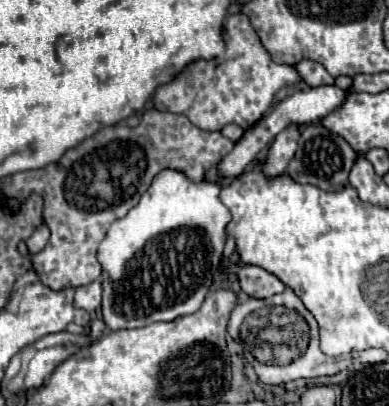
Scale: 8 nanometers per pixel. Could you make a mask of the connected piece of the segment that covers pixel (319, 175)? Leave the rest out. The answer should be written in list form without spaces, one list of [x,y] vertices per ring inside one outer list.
[[[309,124],[301,132],[299,148],[287,166],[287,174],[299,184],[313,184],[327,192],[339,192],[345,186],[349,186],[347,178],[349,178],[349,172],[355,166],[357,158],[359,158],[359,154],[341,136],[329,132],[327,128],[323,128],[319,124]]]

